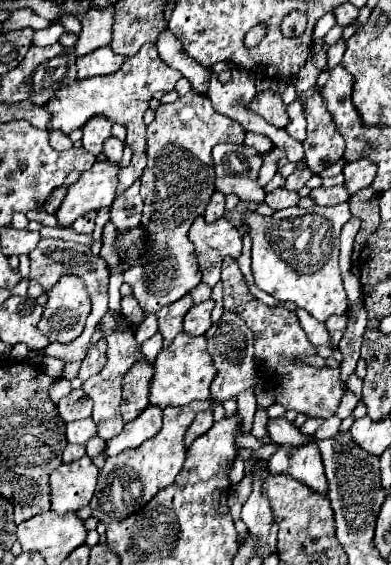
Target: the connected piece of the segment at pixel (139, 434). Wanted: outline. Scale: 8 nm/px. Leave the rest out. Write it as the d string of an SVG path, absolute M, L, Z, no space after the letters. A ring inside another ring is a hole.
M149 405L135 421L129 421L117 437L107 441L105 455L113 457L113 455L119 455L125 449L135 449L143 441L157 435L159 429L161 429L161 409Z

